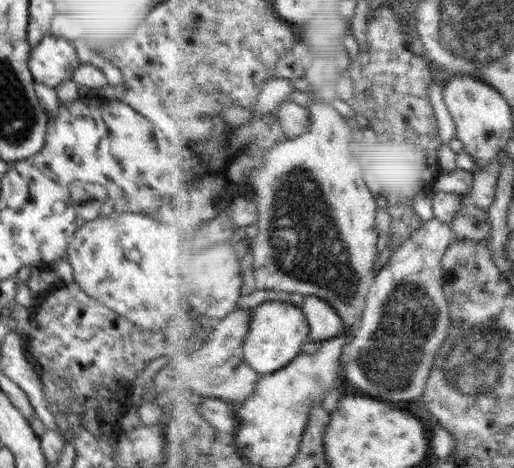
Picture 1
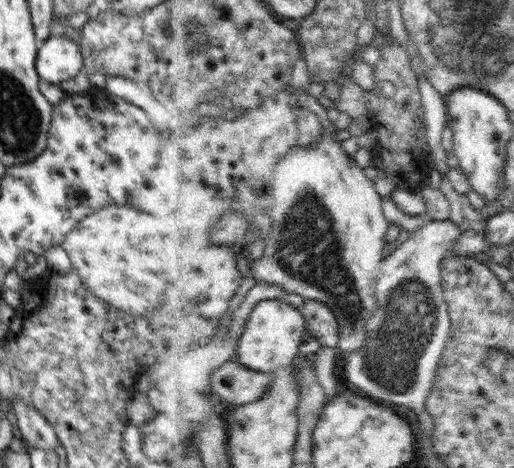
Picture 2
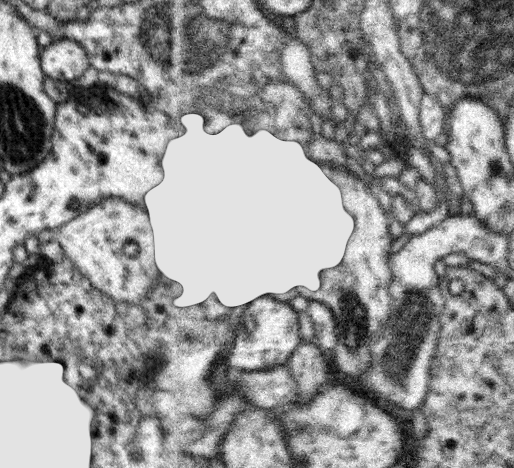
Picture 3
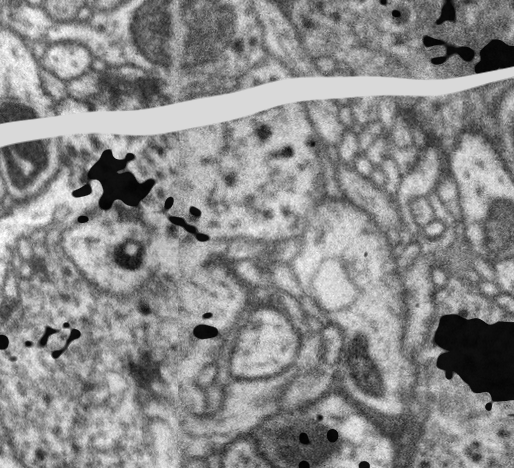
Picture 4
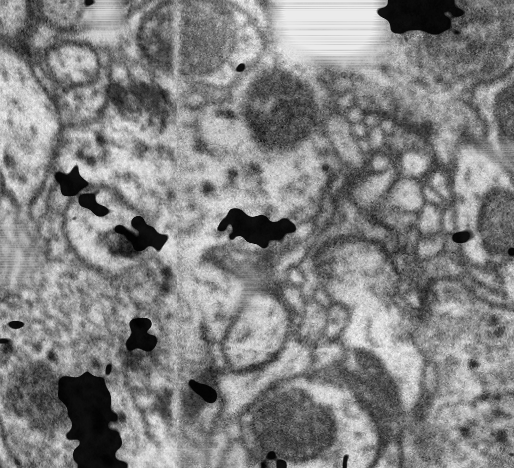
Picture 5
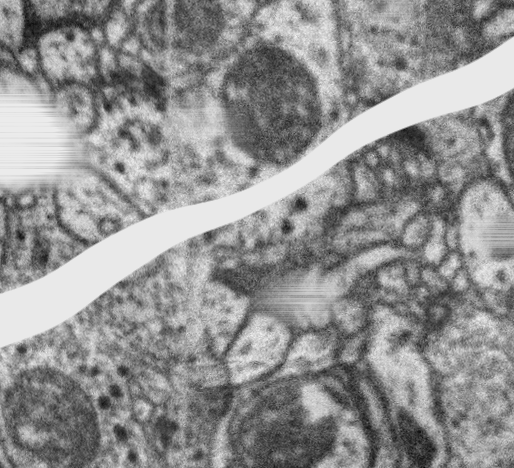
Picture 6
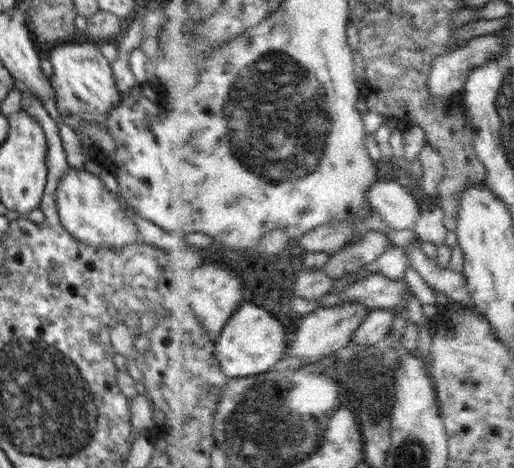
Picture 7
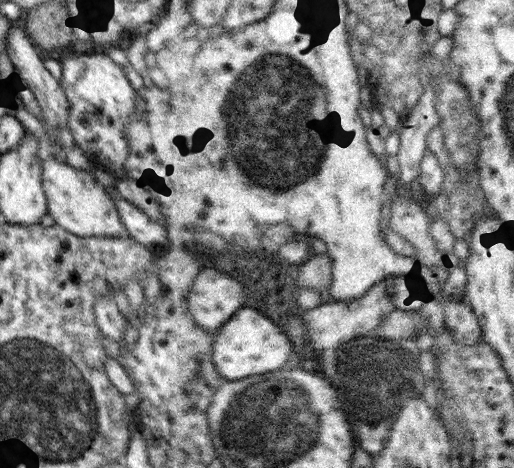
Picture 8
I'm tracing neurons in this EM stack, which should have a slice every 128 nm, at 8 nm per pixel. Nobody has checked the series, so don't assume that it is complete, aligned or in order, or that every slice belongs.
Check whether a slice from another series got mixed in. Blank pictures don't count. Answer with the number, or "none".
none

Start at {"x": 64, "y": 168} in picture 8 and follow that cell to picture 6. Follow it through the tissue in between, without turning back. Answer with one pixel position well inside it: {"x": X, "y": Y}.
{"x": 91, "y": 208}

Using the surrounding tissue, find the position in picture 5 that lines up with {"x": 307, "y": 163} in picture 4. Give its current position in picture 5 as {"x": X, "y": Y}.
{"x": 306, "y": 156}

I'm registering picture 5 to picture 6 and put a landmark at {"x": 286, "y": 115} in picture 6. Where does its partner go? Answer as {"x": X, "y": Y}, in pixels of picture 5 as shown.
{"x": 291, "y": 125}

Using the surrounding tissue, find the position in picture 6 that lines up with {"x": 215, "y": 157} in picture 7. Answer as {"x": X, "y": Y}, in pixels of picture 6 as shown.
{"x": 210, "y": 148}

